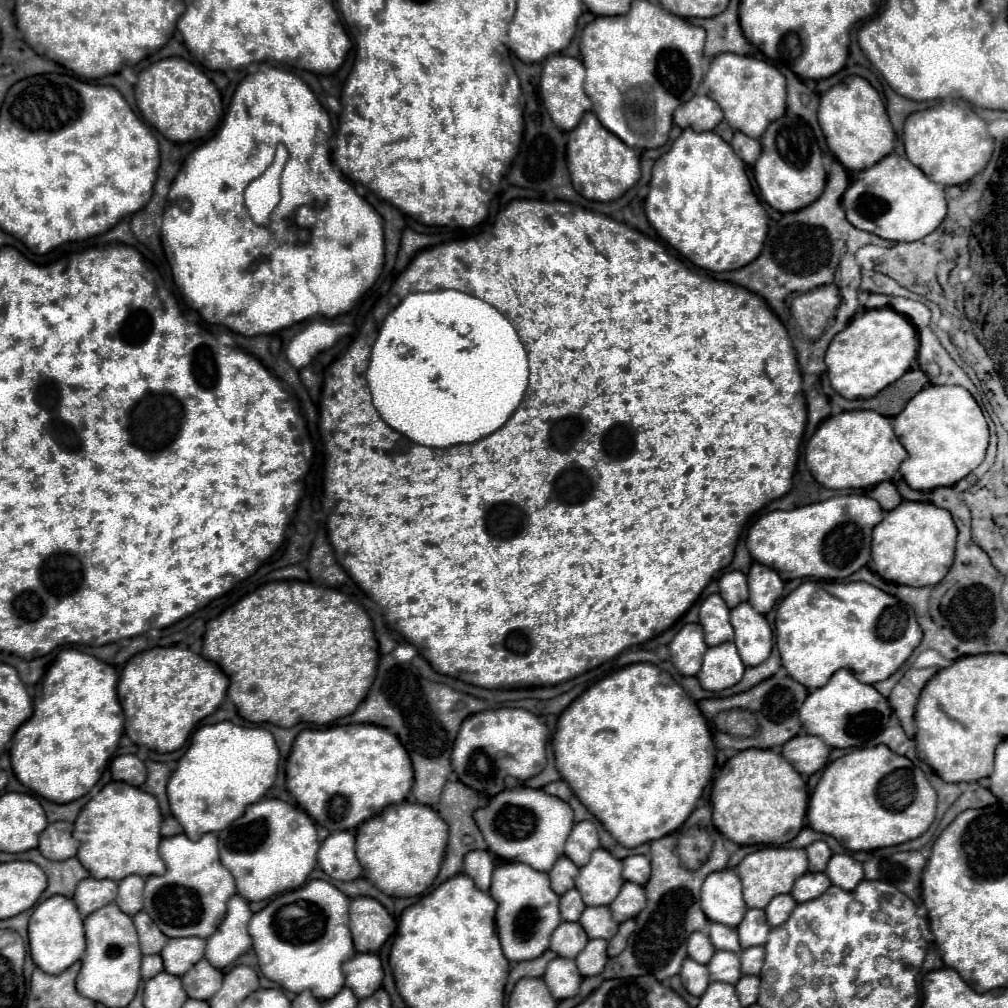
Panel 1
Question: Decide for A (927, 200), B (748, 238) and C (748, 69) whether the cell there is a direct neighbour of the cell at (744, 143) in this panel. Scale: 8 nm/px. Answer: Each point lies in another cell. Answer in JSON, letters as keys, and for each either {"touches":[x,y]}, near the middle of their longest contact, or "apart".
{"A":"apart","B":{"touches":[738,156]},"C":{"touches":[747,135]}}

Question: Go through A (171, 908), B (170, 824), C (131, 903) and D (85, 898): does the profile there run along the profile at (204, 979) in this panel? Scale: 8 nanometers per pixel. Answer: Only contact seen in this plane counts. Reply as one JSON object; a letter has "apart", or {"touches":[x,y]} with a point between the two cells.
{"A":"apart","B":"apart","C":"apart","D":"apart"}

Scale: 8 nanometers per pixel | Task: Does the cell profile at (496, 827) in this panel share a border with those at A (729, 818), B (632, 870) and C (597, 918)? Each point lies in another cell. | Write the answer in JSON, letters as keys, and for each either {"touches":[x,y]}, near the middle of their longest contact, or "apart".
{"A":"apart","B":"apart","C":"apart"}

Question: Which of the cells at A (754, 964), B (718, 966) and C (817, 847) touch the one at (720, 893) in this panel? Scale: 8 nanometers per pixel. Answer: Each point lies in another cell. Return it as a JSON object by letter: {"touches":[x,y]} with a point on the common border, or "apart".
{"A":"apart","B":"apart","C":"apart"}

